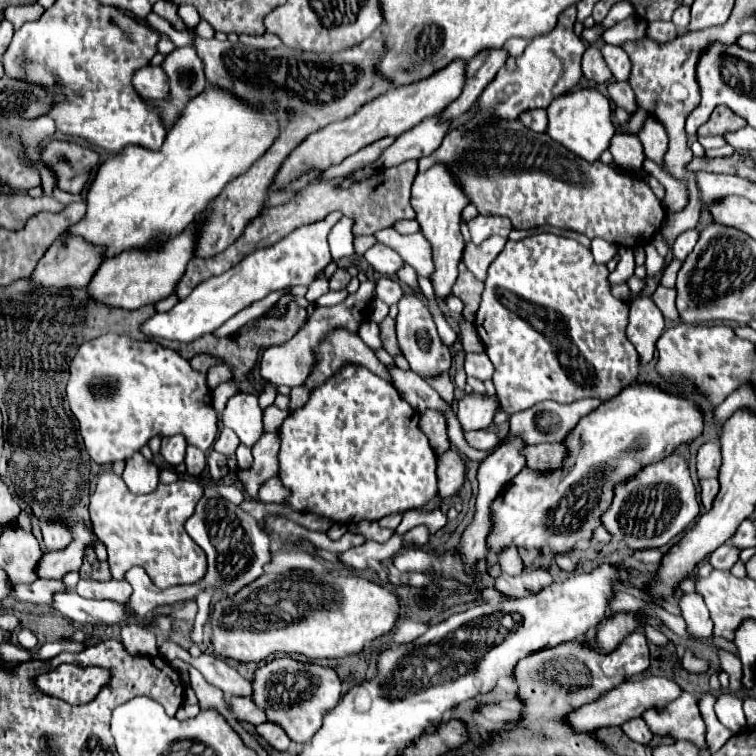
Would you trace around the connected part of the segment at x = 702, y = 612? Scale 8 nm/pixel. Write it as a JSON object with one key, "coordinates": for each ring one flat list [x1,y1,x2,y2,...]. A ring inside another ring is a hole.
{"coordinates":[[698,593,682,595,680,615,686,621,688,635,692,639,710,639,712,637,712,621,710,621,708,609,706,609,706,603]]}

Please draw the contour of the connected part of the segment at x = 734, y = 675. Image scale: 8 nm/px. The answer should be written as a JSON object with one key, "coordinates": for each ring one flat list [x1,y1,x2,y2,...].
{"coordinates":[[718,651,718,657,720,657,722,669,730,675,730,687,728,687,728,691,734,693,734,695,738,695,740,691,744,691,742,685,740,685,740,677,742,677,742,663,740,663,740,659,736,655,728,653,728,651]]}

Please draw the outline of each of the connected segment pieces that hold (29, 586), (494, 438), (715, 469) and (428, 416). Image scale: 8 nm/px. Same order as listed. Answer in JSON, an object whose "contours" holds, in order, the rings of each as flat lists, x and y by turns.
{"contours":[[[38,579,34,583,24,583,14,587,14,597,20,601,28,603,44,603,50,605,54,593,66,591,66,585,62,581,52,581,52,579]],[[470,431,470,433,464,433,464,439,466,439,466,443,470,445,470,447,474,447,474,449,482,449,482,451,488,451,488,449,492,449,498,441,500,441,500,437,496,435,496,433,492,433,492,431]],[[704,443,698,451,696,457,696,467,698,467,698,477,700,479,710,479,710,477,718,477,720,473,720,445,718,443]],[[422,411,420,413,420,429,426,433,430,447,436,455,442,455,450,449,448,433,446,433,446,419,438,411]]]}

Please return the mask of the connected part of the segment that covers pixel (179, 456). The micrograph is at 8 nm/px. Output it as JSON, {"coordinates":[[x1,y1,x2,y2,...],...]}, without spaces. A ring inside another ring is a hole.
{"coordinates":[[182,435,164,437,160,453,166,459,166,463,170,463,172,467,180,465,184,461,184,455,186,455,186,439]]}

